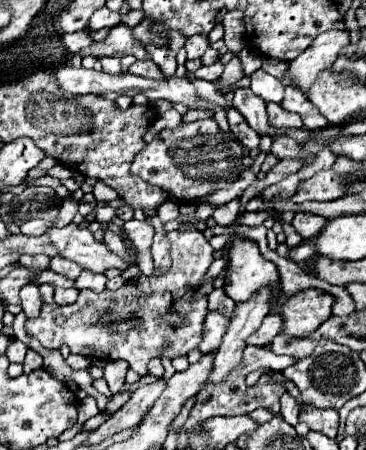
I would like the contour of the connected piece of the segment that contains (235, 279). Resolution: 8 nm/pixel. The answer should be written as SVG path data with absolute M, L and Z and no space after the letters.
M235 238L229 248L229 262L225 270L225 292L235 302L247 302L261 288L277 290L281 276L277 266L263 258L257 244L245 238Z

